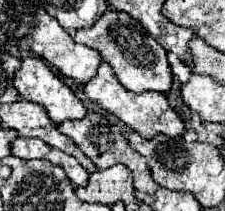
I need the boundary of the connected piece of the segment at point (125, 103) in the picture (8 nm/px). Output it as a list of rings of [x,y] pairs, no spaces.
[[[106,62],[100,64],[100,68],[98,68],[98,72],[96,72],[96,76],[94,76],[92,80],[88,80],[86,84],[82,84],[82,92],[86,94],[86,98],[88,98],[92,104],[100,106],[106,114],[114,116],[116,120],[128,124],[130,128],[134,128],[134,130],[136,130],[140,136],[144,136],[144,138],[154,138],[154,136],[160,134],[160,132],[166,134],[166,136],[170,136],[170,138],[178,138],[178,136],[182,136],[184,130],[186,130],[186,128],[184,128],[184,122],[182,122],[180,116],[168,106],[166,96],[164,96],[162,92],[142,92],[142,94],[134,94],[134,92],[126,90],[126,88],[116,80],[112,68],[110,68]]]

